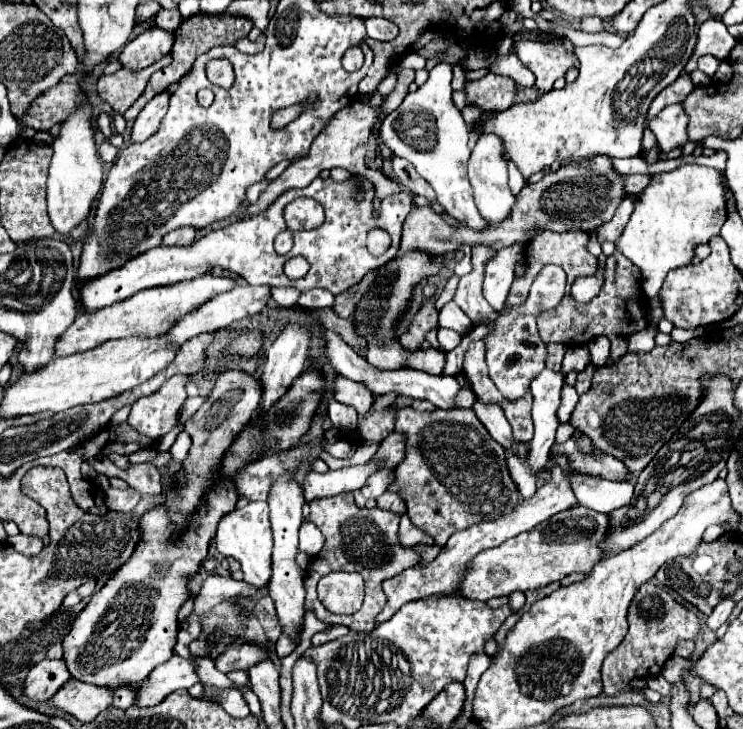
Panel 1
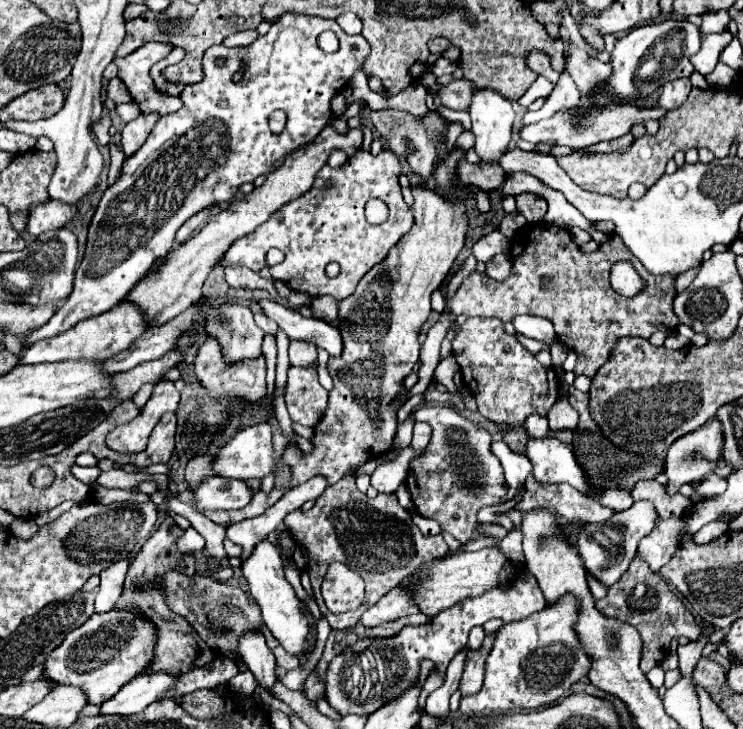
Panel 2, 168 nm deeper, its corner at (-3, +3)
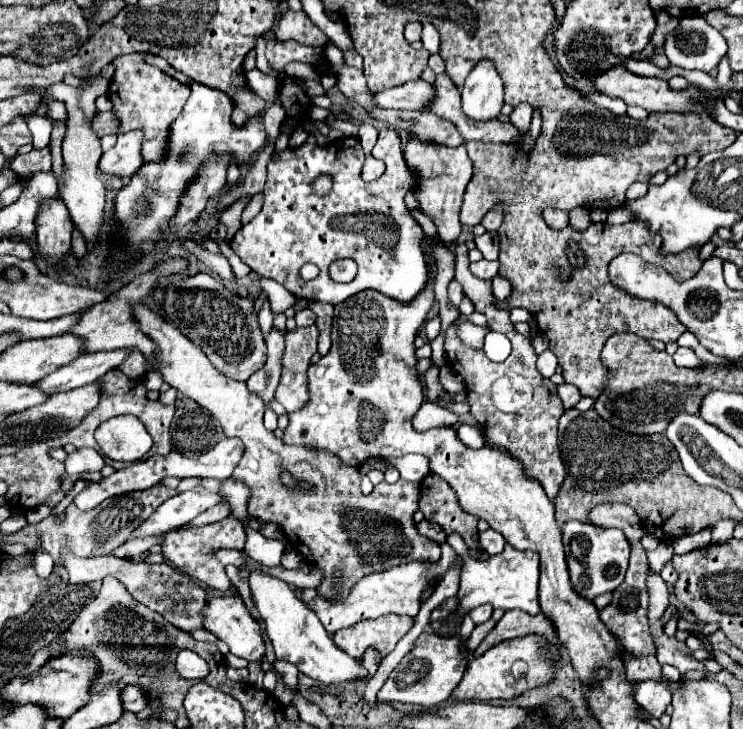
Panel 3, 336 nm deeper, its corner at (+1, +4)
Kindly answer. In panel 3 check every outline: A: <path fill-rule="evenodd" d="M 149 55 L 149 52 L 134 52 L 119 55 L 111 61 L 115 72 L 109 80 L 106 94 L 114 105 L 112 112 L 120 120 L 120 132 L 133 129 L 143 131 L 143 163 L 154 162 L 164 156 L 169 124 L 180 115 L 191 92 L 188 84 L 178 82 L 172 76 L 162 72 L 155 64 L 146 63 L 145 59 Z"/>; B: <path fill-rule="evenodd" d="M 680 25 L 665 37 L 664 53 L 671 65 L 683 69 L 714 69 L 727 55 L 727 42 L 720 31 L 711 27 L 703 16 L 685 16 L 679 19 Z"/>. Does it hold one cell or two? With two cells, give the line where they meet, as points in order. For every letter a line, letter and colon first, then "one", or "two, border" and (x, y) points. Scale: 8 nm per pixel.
A: one
B: one

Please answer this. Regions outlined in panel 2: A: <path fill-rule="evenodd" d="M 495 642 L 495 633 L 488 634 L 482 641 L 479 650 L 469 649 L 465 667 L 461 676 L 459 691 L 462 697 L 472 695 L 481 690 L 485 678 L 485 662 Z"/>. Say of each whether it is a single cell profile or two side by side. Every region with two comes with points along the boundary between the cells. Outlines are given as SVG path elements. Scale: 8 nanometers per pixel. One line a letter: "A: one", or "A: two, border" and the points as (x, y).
A: one

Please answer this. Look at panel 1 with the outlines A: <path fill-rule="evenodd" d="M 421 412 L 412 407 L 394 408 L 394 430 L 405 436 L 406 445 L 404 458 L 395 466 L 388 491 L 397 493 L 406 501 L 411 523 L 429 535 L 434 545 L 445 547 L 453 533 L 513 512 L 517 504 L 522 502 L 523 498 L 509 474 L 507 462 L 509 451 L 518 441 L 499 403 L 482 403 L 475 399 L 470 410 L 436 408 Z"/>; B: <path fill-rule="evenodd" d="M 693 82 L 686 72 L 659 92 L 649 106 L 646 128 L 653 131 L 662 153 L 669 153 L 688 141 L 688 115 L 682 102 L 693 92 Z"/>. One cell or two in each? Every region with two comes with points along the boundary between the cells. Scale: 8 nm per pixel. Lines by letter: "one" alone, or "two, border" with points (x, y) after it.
A: two, border (470, 409), (486, 430), (508, 451)
B: two, border (681, 103), (667, 105), (652, 118), (647, 118)

